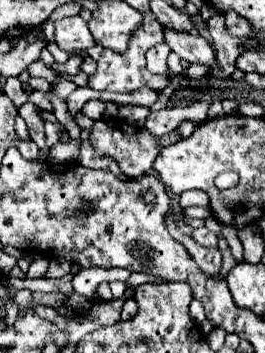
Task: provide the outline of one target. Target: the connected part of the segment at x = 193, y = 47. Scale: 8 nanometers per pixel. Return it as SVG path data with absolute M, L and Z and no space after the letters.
M163 27L163 33L165 33L165 41L169 43L169 47L181 59L185 59L189 63L205 63L211 69L215 67L215 51L205 37L181 33L181 31L175 31L171 27Z

